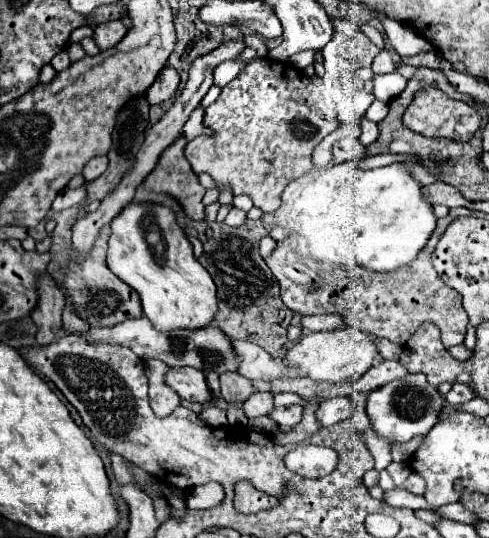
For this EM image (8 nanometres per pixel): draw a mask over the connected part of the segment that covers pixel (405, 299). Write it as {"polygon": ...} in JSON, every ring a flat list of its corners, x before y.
{"polygon":[[454,215,440,219,436,233,432,235,430,243,420,251,420,255,410,265,400,267,392,273,372,273,360,265,356,265,354,269,336,267,336,265,326,265,324,269,320,269,320,261,314,261,312,257,302,255,296,249,296,245,292,245,292,243,298,243,294,235,280,241,274,253,266,257,266,263,280,283,280,295,284,305,300,315,336,313,348,325,356,325,358,329,364,329,376,337,390,339,392,343,398,343,398,345,404,345,412,337,412,333,420,327,420,323,432,321,442,331,444,347,452,347,464,341,468,315,464,313,460,293,448,287,438,277,430,261,430,255,440,235,446,231,446,227,452,221,454,221]]}

